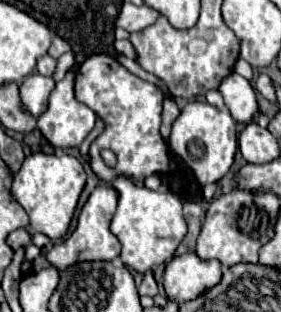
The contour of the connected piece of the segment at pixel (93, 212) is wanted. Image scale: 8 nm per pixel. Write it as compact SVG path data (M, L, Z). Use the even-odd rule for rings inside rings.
M102 185L102 187L94 189L94 193L90 195L90 199L82 207L76 231L68 239L64 239L62 243L56 243L46 253L46 259L58 271L64 271L64 267L72 267L72 263L82 263L82 261L112 261L112 259L116 259L120 255L120 247L122 245L116 239L116 235L112 235L110 229L108 229L110 219L112 219L114 209L116 209L116 197L118 195L116 195L116 191L110 185ZM66 243L76 243L76 245L66 245Z

